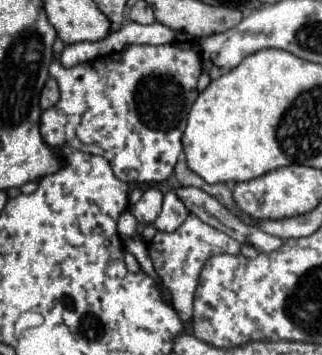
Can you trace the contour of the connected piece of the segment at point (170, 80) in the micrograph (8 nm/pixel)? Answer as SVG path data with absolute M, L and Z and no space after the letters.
M172 44L162 46L128 46L122 52L108 54L72 68L64 68L60 62L50 64L50 76L60 86L60 102L54 108L44 110L40 118L40 132L46 144L54 148L74 148L88 154L106 158L114 174L128 184L164 182L182 152L182 132L186 128L188 112L198 96L196 82L200 76L200 56L194 50L180 50Z

